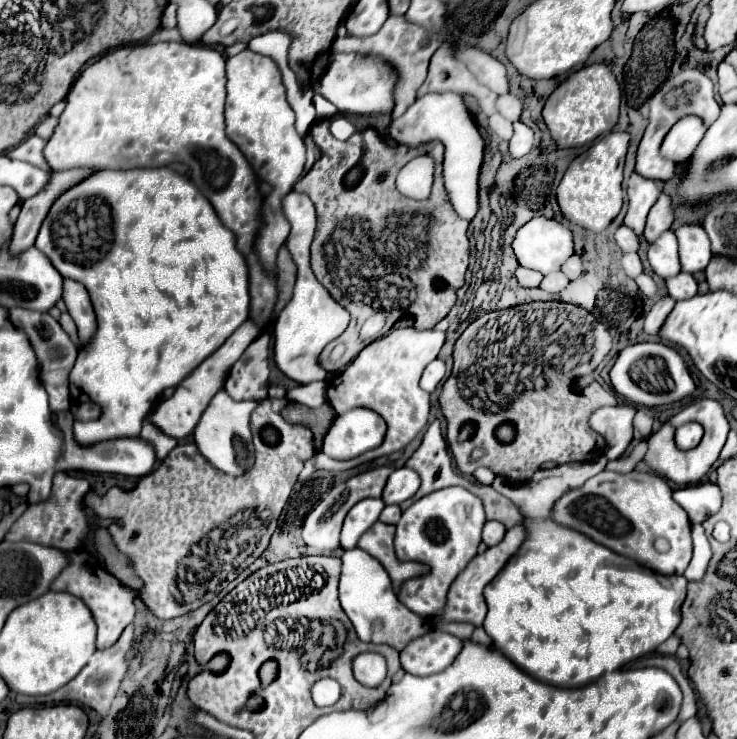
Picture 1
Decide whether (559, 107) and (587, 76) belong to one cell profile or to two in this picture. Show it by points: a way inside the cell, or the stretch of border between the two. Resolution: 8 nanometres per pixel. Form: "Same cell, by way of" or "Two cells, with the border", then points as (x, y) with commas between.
Same cell, by way of (582, 93)

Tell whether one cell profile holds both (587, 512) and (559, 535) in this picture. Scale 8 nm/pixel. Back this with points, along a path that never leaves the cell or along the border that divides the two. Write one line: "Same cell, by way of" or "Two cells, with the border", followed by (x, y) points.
Two cells, with the border (561, 499), (554, 505), (553, 519), (559, 522), (559, 524), (582, 532), (585, 536), (590, 536), (595, 542)

